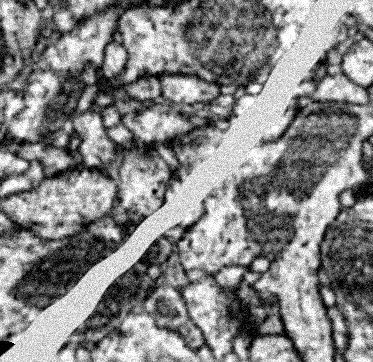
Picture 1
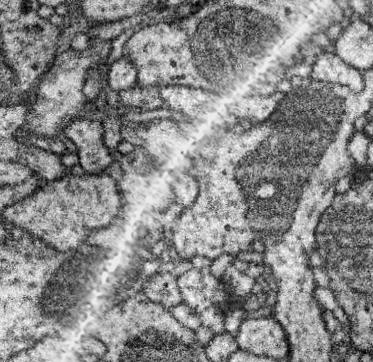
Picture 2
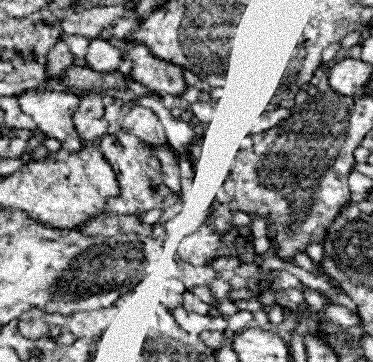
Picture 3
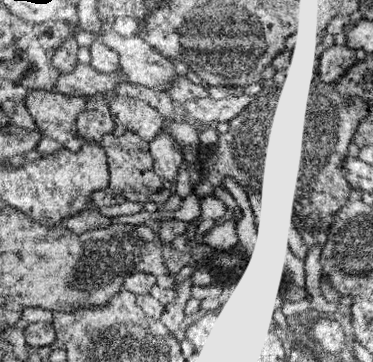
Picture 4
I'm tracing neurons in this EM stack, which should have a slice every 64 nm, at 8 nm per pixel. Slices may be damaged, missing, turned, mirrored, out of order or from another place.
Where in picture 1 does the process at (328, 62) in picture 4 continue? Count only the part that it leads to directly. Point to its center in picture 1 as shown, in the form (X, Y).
(333, 88)

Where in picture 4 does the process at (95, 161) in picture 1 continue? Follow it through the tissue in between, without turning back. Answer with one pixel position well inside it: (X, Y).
(55, 114)

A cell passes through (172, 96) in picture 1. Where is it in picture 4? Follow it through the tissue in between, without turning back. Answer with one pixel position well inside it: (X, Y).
(140, 62)

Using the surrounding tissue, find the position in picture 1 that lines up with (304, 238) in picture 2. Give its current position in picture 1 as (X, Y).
(308, 251)

